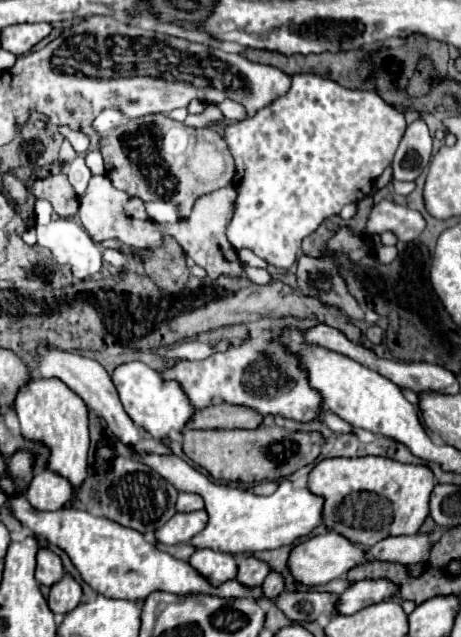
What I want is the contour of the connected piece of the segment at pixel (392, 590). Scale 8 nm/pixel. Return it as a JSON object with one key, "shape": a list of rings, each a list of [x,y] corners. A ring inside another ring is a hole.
{"shape":[[[361,580],[351,584],[343,594],[337,596],[335,612],[351,616],[361,608],[377,604],[393,594],[397,594],[397,588],[389,580]]]}

